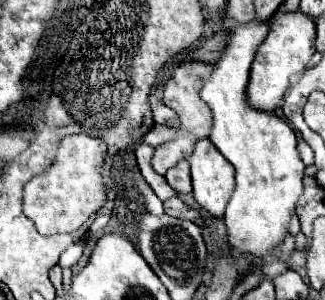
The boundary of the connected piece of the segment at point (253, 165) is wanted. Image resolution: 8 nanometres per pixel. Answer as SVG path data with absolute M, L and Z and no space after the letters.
M269 18L267 22L239 24L229 34L229 44L215 62L215 72L203 84L201 98L213 110L213 130L209 140L235 168L237 186L225 212L231 256L255 258L259 272L273 280L289 270L289 264L277 258L273 248L289 236L291 216L303 194L301 180L305 176L305 164L299 158L293 128L275 114L253 110L245 100L249 68L259 44L271 28L271 22L273 20Z

